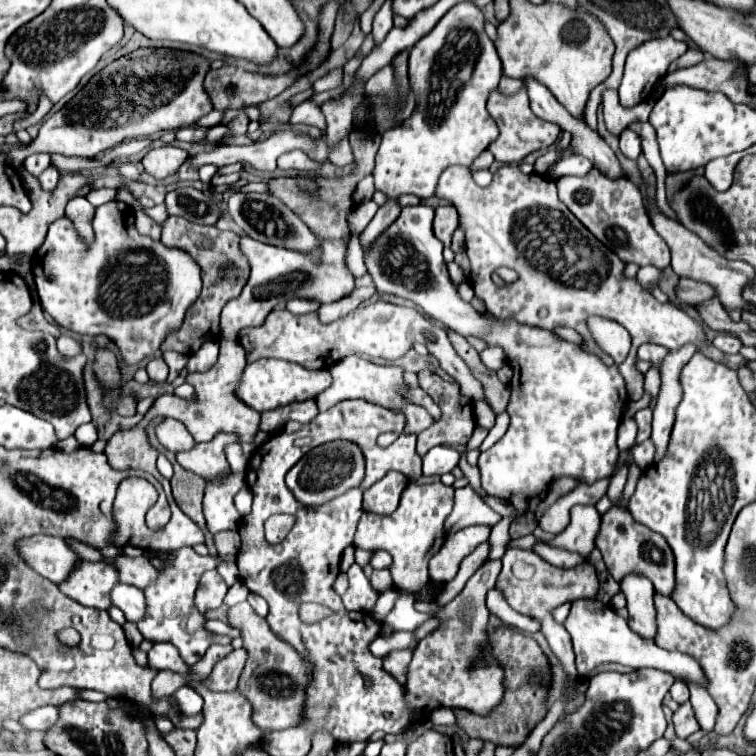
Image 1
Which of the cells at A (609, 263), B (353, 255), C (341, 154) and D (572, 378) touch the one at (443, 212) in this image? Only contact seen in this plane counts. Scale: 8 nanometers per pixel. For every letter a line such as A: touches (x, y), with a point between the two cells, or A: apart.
A: touches (456, 211)
B: apart
C: apart
D: touches (433, 230)

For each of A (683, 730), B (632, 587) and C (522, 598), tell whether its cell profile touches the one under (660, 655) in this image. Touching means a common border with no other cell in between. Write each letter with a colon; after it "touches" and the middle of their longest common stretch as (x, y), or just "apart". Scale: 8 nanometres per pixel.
A: apart
B: touches (638, 632)
C: touches (572, 648)

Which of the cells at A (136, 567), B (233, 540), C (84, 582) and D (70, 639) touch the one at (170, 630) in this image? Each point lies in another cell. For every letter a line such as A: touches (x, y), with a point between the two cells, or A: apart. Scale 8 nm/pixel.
A: touches (153, 580)
B: touches (226, 555)
C: apart
D: apart

